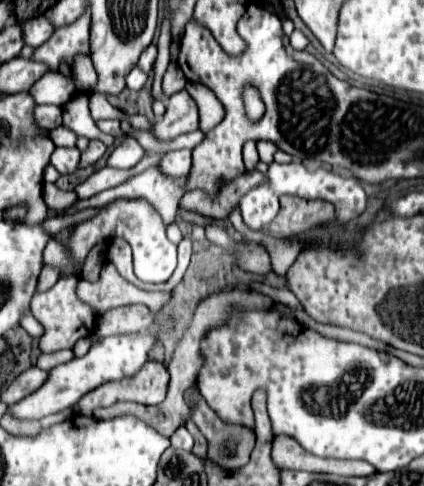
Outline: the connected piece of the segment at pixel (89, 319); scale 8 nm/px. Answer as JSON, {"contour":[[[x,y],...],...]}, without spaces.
{"contour":[[[80,272],[76,276],[60,278],[44,294],[34,294],[34,298],[30,302],[32,316],[44,326],[44,334],[38,338],[38,348],[42,354],[64,350],[64,348],[74,348],[74,344],[80,338],[86,338],[94,332],[96,314],[92,314],[92,308],[84,306],[84,302],[80,302],[80,298],[76,298],[76,282],[78,280],[80,280]]]}

